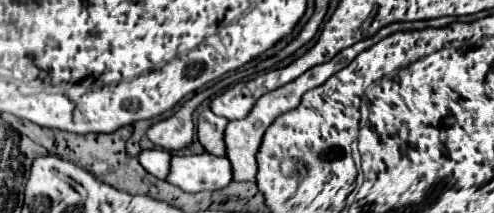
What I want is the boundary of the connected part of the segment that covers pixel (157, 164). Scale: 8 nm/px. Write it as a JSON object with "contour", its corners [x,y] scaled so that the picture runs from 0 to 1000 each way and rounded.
{"contour":[[[324,695],[287,704],[283,732],[279,732],[283,770],[291,779],[291,798],[304,808],[308,826],[316,826],[316,836],[328,836],[328,845],[340,826],[344,742],[348,742],[348,723],[336,714],[336,704],[324,704]]]}

